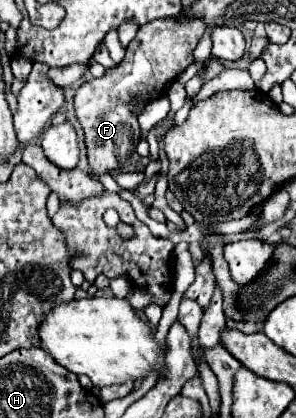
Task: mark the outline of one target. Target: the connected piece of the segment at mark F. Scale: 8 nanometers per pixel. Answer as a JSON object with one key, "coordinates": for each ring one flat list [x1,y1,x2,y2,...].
{"coordinates":[[155,19,137,31,117,69,107,69,105,77,93,79,79,87,75,95,75,111,85,129,91,173,107,173,111,169,119,169,129,153,135,153,139,143,139,123,129,109,129,101,135,97,135,93,141,93,141,97,147,99,151,93,167,93,171,81,193,63,193,49,197,47,203,33,205,25,201,19]]}

